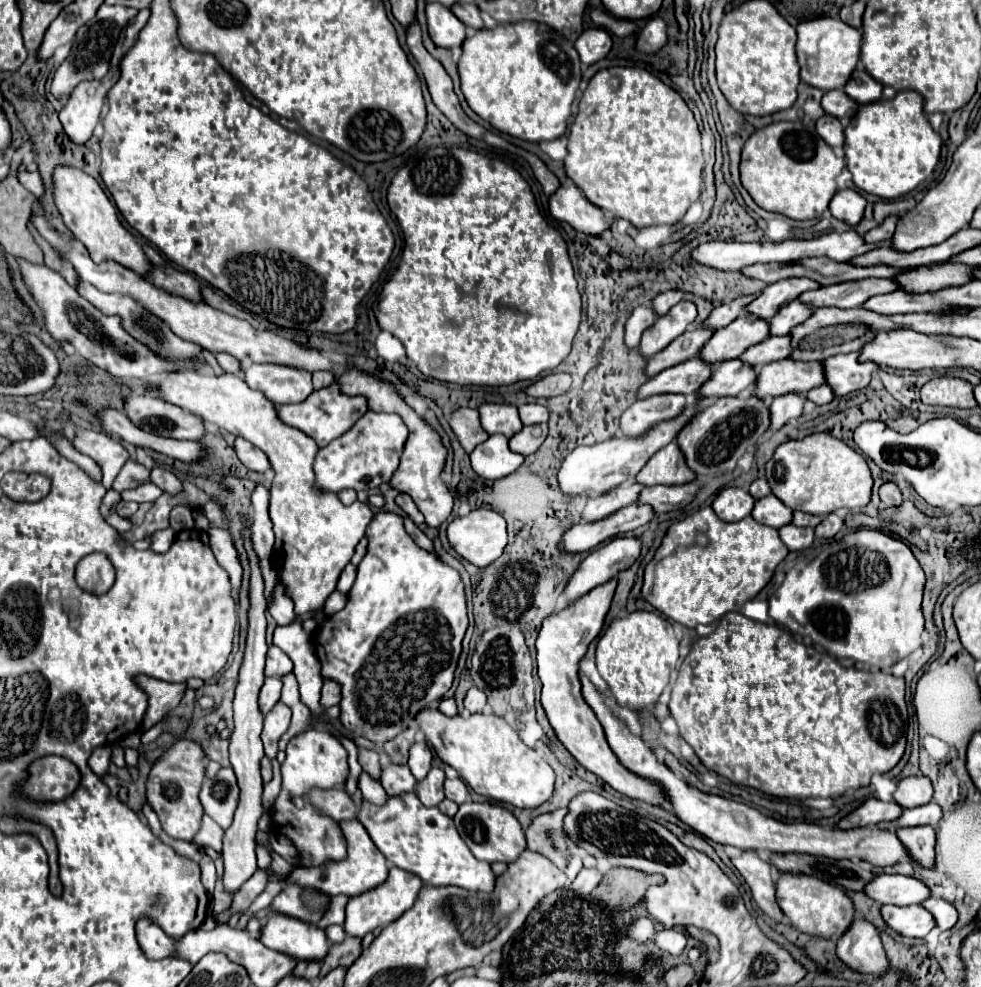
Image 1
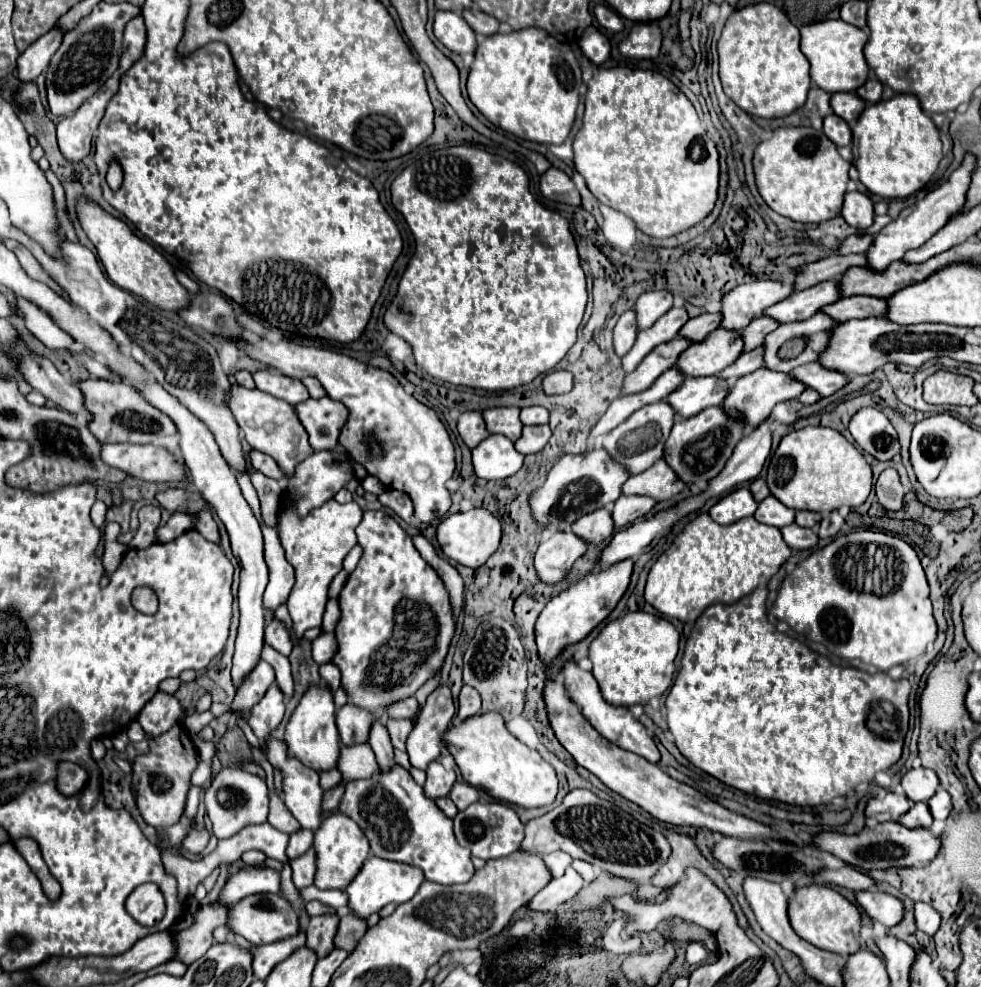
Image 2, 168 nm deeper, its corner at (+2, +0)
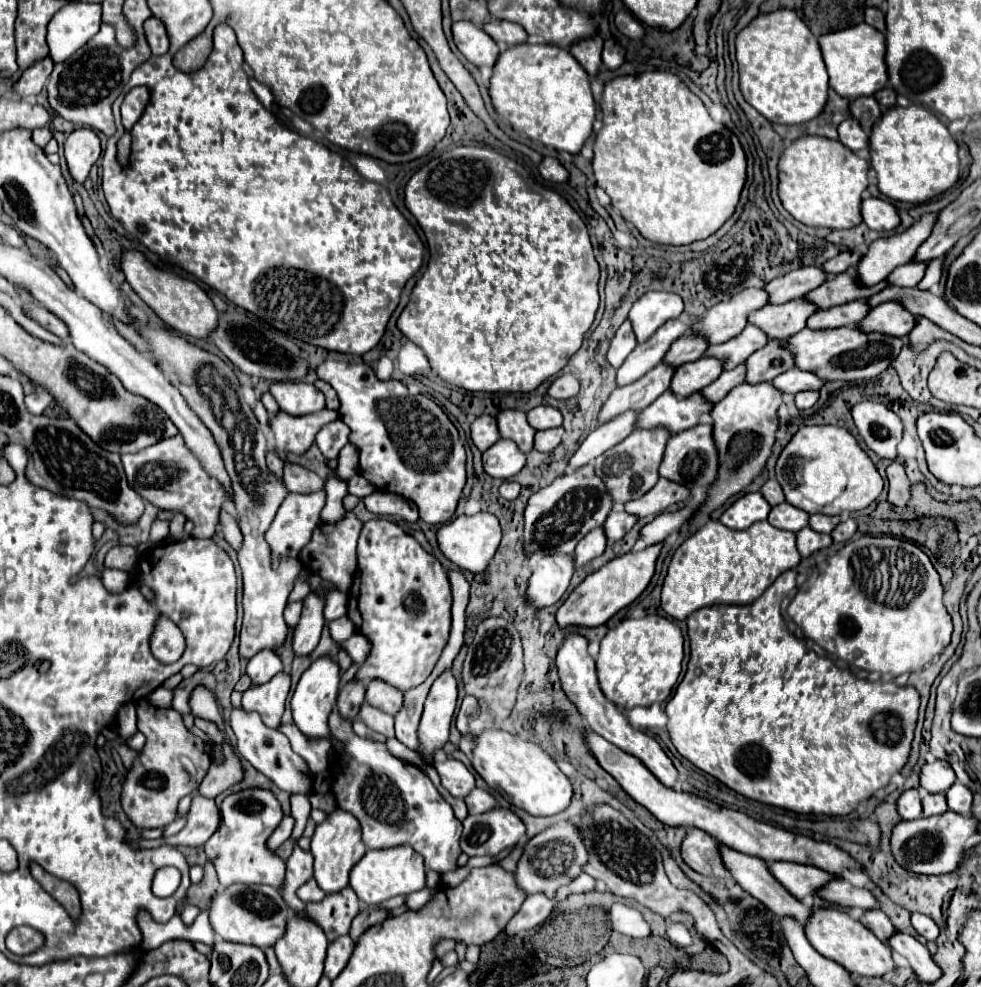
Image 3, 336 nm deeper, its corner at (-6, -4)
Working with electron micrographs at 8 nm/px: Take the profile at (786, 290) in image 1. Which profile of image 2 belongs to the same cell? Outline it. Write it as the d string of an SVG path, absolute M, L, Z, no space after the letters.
M754 281L746 285L738 285L732 289L724 301L722 301L722 327L740 331L744 329L752 319L758 319L764 315L762 311L778 303L780 299L790 297L794 291L792 283L780 283L780 281Z

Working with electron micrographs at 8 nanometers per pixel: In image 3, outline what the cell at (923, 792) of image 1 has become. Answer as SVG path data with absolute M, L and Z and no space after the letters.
M936 759L934 763L924 763L920 773L920 785L928 793L944 793L954 783L954 771L948 761Z

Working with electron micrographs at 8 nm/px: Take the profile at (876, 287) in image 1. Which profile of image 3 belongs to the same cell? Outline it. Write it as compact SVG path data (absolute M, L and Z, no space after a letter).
M796 299L782 305L764 305L748 315L748 323L762 329L768 339L786 339L806 327L806 319L816 311L816 305L806 299Z

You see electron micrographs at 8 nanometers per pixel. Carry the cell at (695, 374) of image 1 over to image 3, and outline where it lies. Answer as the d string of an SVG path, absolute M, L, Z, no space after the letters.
M626 411L624 415L618 415L616 419L596 427L584 439L584 443L578 447L578 451L570 457L568 467L570 469L578 469L578 467L584 467L584 465L592 463L598 455L602 455L604 451L608 451L610 447L620 443L624 437L628 437L634 431L632 423L636 423L636 413L634 411Z

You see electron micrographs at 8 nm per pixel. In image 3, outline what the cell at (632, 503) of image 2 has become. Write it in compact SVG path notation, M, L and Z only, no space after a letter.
M614 509L610 511L610 515L606 517L606 523L602 525L604 529L604 535L606 535L606 541L612 545L616 541L620 541L634 525L636 525L636 517L634 515L628 515L624 509Z

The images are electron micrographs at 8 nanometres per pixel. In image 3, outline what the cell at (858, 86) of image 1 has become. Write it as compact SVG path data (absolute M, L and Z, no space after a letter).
M884 87L882 91L874 93L874 97L878 99L878 103L882 107L894 107L896 105L896 91L892 87Z

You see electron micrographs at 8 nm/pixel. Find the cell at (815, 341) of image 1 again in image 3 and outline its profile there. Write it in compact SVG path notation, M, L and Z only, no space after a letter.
M774 339L746 359L746 383L772 381L788 369L792 369L792 359L788 359L788 351L780 351L780 341Z

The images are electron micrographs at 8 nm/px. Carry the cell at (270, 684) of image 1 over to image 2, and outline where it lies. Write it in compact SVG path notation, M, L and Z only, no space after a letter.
M258 663L256 671L252 671L252 675L248 675L248 679L244 681L244 687L240 687L240 691L236 693L234 701L230 705L222 703L212 703L210 711L217 717L225 712L238 712L242 709L251 709L266 695L268 687L274 683L274 671L268 663Z

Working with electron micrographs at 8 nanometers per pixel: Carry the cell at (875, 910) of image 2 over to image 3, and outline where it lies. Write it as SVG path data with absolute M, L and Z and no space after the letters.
M834 877L832 881L828 881L824 887L820 887L816 891L816 895L838 907L868 909L868 907L874 907L874 903L876 903L868 889L856 889L842 877Z

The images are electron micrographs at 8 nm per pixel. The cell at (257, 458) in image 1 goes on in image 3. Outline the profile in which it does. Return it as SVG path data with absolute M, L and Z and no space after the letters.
M290 461L284 463L284 483L294 493L312 493L324 489L324 479L304 469L302 465L294 465Z

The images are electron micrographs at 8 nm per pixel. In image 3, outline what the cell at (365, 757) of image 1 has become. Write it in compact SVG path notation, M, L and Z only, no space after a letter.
M352 679L344 687L340 687L336 697L336 709L346 715L346 719L356 719L356 711L364 701L364 681Z

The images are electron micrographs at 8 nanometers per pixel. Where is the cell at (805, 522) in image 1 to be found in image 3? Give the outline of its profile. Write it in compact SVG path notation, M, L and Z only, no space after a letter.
M810 515L810 527L818 533L830 533L840 523L840 517L828 517L828 515Z

